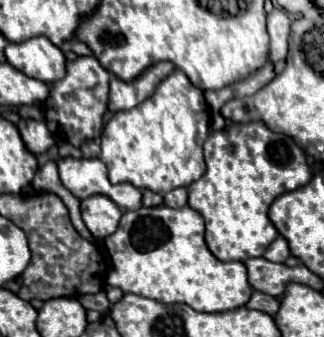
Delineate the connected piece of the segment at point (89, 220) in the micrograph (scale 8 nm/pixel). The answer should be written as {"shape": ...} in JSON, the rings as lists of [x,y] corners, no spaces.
{"shape":[[[97,194],[81,200],[81,216],[95,238],[105,238],[117,230],[121,210],[111,198]]]}

